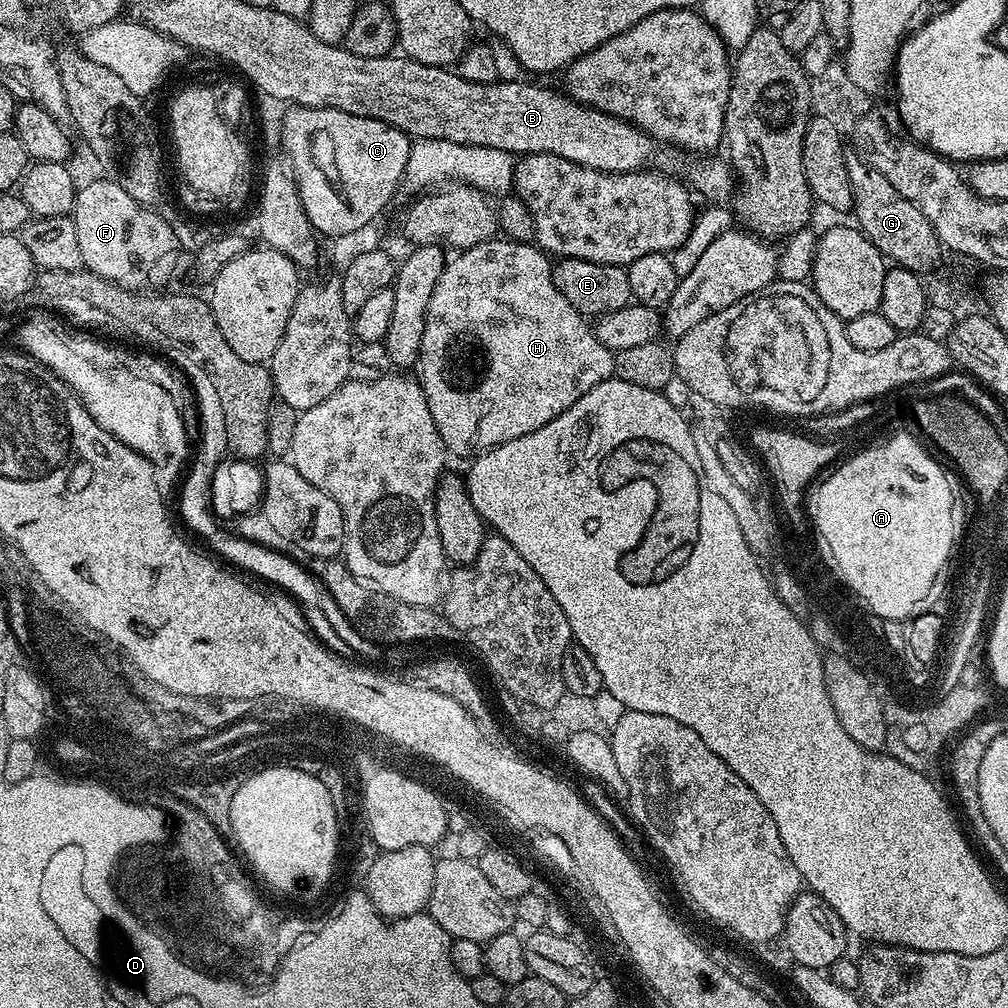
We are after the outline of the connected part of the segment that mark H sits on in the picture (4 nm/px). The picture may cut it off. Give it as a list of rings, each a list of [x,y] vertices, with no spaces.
[[[493,238],[475,244],[473,248],[466,248],[455,253],[456,256],[445,263],[442,278],[438,278],[438,286],[434,286],[434,294],[430,294],[430,306],[426,310],[426,330],[422,334],[422,350],[418,361],[418,379],[424,387],[426,402],[430,406],[430,414],[434,418],[434,426],[438,426],[438,434],[442,438],[445,449],[456,456],[475,458],[490,448],[497,448],[502,442],[510,442],[514,438],[522,438],[522,434],[530,434],[546,422],[558,418],[582,394],[594,390],[604,380],[611,380],[614,376],[614,354],[602,342],[598,342],[593,325],[586,317],[558,291],[552,277],[553,261],[535,243],[520,243],[507,238]]]

